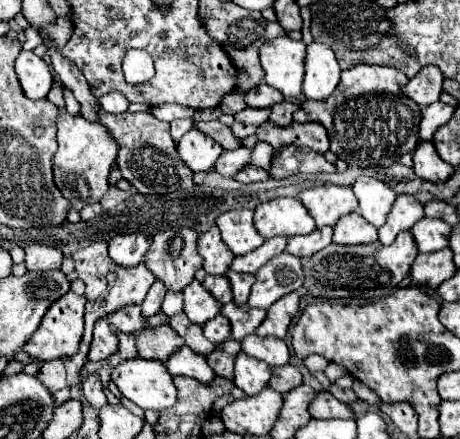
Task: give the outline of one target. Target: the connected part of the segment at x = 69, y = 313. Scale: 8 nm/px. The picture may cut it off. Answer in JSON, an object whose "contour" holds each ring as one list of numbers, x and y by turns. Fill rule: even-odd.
{"contour":[[68,291,64,297,60,297,60,301,56,301,56,305,52,305,52,309,48,309,48,313,44,315,44,321,40,323,36,333,32,333,32,337,26,341,22,349,34,361,50,361,56,357,74,355,78,351,78,345,84,333,84,305,86,305,86,297]]}

